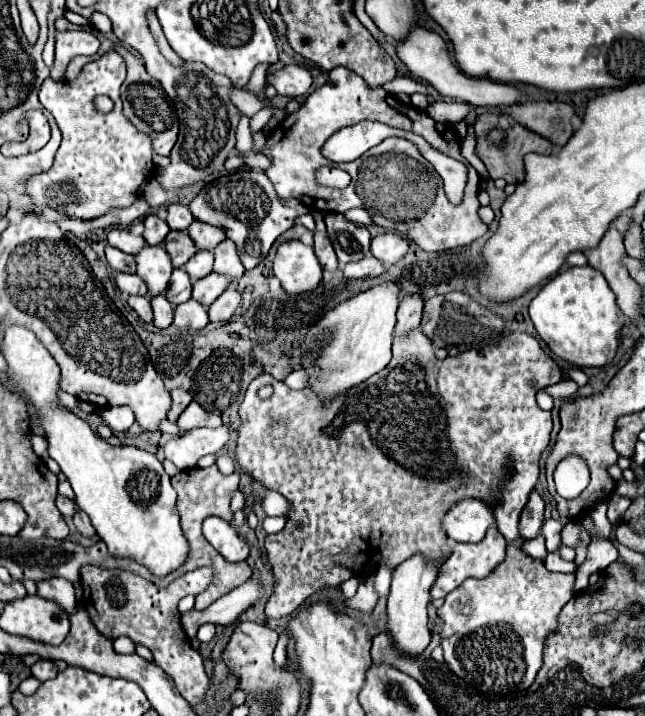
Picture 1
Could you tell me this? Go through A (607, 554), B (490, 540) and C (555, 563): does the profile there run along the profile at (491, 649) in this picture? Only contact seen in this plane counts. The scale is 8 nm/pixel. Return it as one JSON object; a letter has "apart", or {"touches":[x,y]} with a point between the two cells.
{"A":{"touches":[573,584]},"B":{"touches":[480,578]},"C":{"touches":[556,571]}}

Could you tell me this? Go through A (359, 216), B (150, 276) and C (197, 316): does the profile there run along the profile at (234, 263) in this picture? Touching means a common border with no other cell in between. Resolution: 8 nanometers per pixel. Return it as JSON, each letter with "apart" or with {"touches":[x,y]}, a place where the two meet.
{"A":"apart","B":"apart","C":"apart"}

